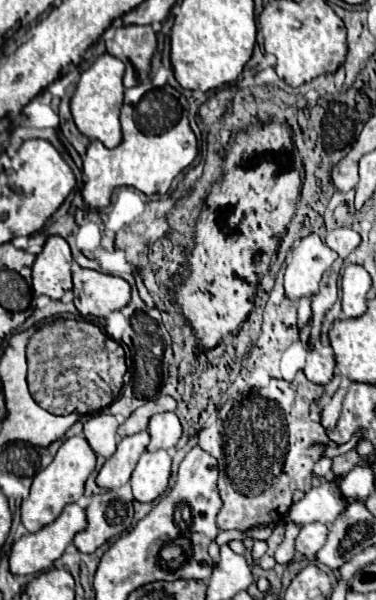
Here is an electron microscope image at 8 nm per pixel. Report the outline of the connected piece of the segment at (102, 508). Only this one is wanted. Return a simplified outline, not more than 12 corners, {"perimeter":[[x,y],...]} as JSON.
{"perimeter":[[90,497],[74,547],[94,553],[132,527],[132,497]]}

